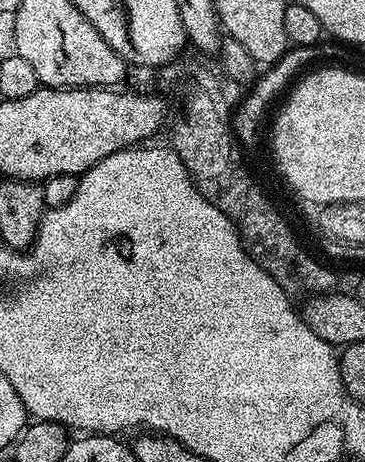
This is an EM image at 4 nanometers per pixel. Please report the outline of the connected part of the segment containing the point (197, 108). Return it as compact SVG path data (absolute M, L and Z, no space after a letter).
M178 57L173 62L165 64L159 71L162 87L160 90L170 100L177 99L177 103L181 106L182 111L181 120L173 127L173 140L171 140L173 152L183 161L187 173L193 178L193 183L199 189L199 193L203 193L203 197L207 201L214 203L237 227L237 231L241 234L245 250L248 251L249 256L268 275L275 277L277 284L290 297L298 297L297 295L316 297L318 295L330 294L336 288L333 287L337 283L336 273L328 271L319 260L312 259L297 244L297 239L293 236L293 231L289 228L288 221L277 212L276 205L261 192L260 185L249 176L248 169L241 164L241 154L243 154L243 151L238 144L236 135L231 130L231 120L234 110L242 98L243 88L235 81L227 78L216 62L210 61L205 57L193 57L197 59L185 58Z

